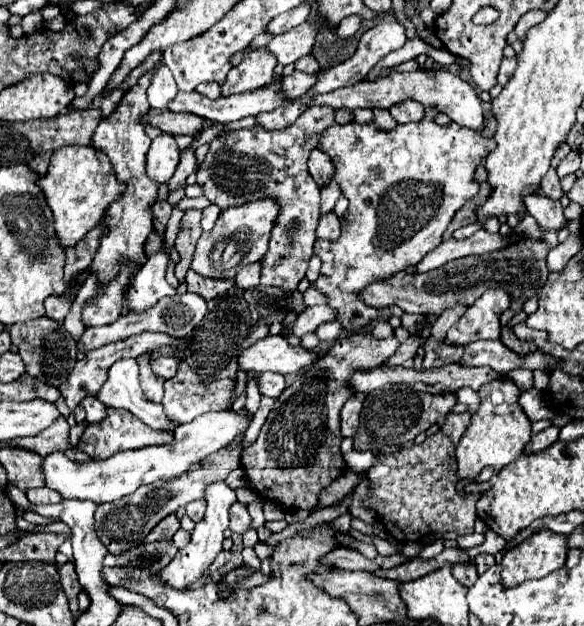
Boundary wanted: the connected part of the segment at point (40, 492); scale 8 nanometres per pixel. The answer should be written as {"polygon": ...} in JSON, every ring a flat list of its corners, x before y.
{"polygon":[[42,487,42,489,32,489,32,491,26,491,26,497,32,505,50,505,50,503,58,503,62,497,48,489,48,487]]}

